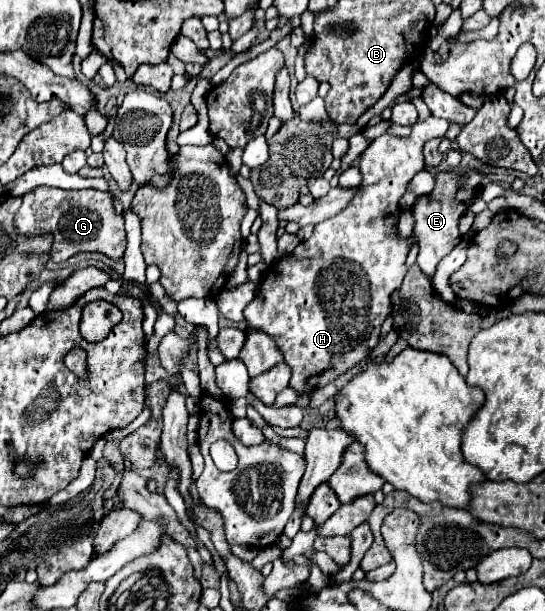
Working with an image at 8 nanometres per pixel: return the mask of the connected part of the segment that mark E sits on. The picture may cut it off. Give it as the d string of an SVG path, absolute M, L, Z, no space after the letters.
M450 171L450 173L436 173L436 189L430 195L422 195L416 199L412 215L416 219L414 233L418 237L420 245L420 255L418 255L418 265L426 277L434 277L438 263L460 243L460 233L458 233L458 219L462 213L472 205L472 201L480 193L480 179L482 175L478 171L468 171L468 179L462 175Z

